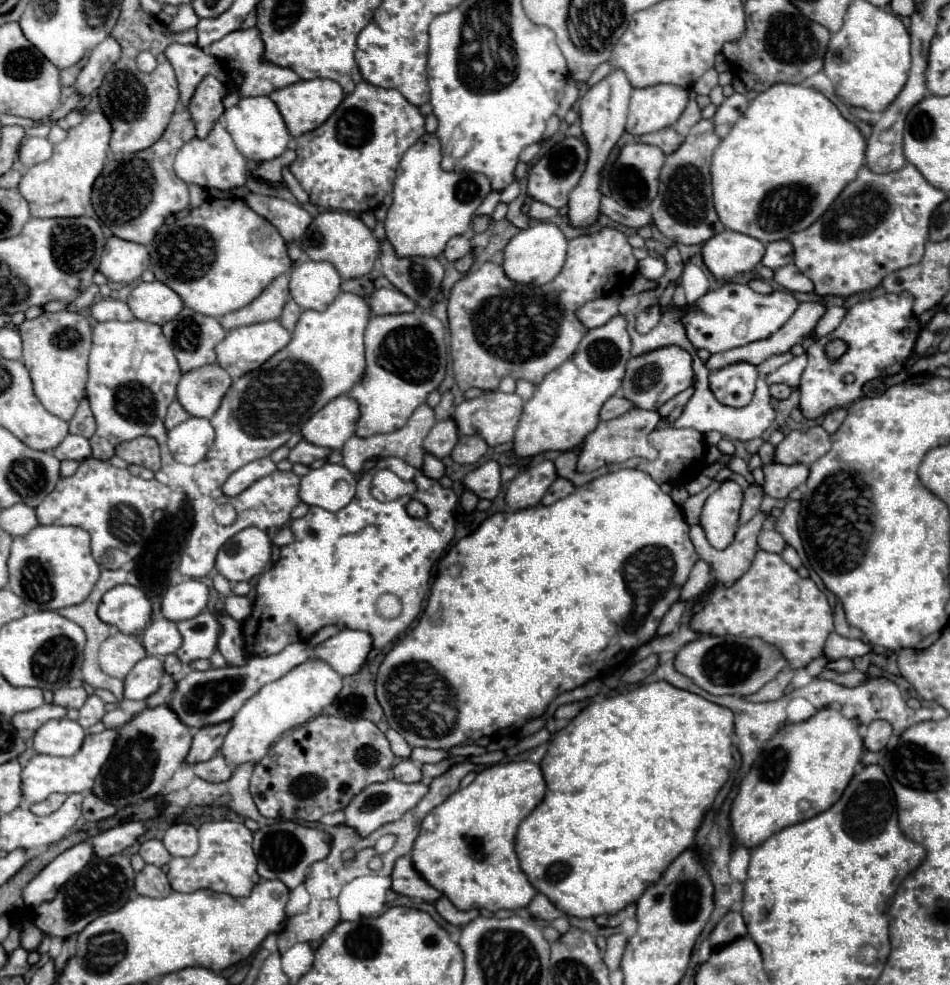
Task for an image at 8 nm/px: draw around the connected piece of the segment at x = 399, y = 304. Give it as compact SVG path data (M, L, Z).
M378 289L370 297L370 309L376 315L390 315L390 313L410 313L416 309L416 303L406 297L398 289Z

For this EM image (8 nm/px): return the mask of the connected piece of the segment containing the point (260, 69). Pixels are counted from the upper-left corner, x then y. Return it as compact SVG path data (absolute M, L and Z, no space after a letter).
M250 27L250 29L240 29L240 31L228 33L226 37L222 37L220 41L210 45L210 53L222 63L226 73L236 69L240 75L243 75L244 79L240 86L240 94L244 97L268 96L272 91L288 87L288 85L292 85L292 83L296 83L300 79L292 69L278 67L278 65L268 63L264 59L264 41L262 41L262 35L260 35L258 27Z

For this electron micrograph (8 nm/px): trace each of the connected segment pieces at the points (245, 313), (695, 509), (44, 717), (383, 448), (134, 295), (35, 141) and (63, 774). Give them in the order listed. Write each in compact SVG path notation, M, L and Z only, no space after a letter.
M280 275L250 305L232 311L220 317L218 321L224 329L236 329L244 325L272 321L280 317L286 301L288 301L288 275Z
M714 480L709 486L708 489L688 497L688 501L682 505L682 511L684 511L684 517L686 517L686 523L688 525L696 525L700 521L700 511L702 511L702 505L706 501L708 495L712 495L716 489L718 489L724 481Z
M46 703L38 709L32 709L32 711L26 711L26 713L18 713L12 717L14 721L14 727L20 731L20 729L30 729L30 731L36 731L40 729L46 721L50 719L62 719L66 717L66 709L60 707L60 705L54 705L54 703Z
M424 403L420 405L412 417L406 421L406 425L398 431L392 431L392 433L376 433L376 435L370 435L370 437L350 437L346 441L346 445L342 447L342 455L344 455L344 467L348 467L352 473L358 473L364 465L366 459L372 459L372 457L400 457L402 461L406 461L408 465L416 467L416 469L422 469L422 463L424 463L424 451L422 451L422 441L424 437L428 435L430 427L434 425L434 409Z
M152 281L136 285L128 297L128 305L136 319L164 325L182 311L184 301L168 285Z
M32 137L26 141L26 145L20 151L20 163L24 167L38 165L42 161L48 161L52 157L52 143L44 137Z
M106 729L96 735L88 735L82 749L74 757L52 757L52 755L34 755L28 765L22 769L22 801L20 809L30 811L32 805L38 805L40 801L48 799L54 793L70 795L70 793L82 793L90 791L94 787L94 779L98 777L102 765L106 763L112 747L114 737L118 737L116 729Z

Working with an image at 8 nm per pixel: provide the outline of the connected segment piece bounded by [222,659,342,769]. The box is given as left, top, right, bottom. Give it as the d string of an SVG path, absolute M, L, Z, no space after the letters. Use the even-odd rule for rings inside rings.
M308 659L288 671L284 677L264 685L254 697L250 697L232 719L232 729L224 739L222 755L234 769L242 763L258 763L270 749L270 745L288 729L306 723L316 717L324 707L335 701L342 689L342 677L320 659Z

